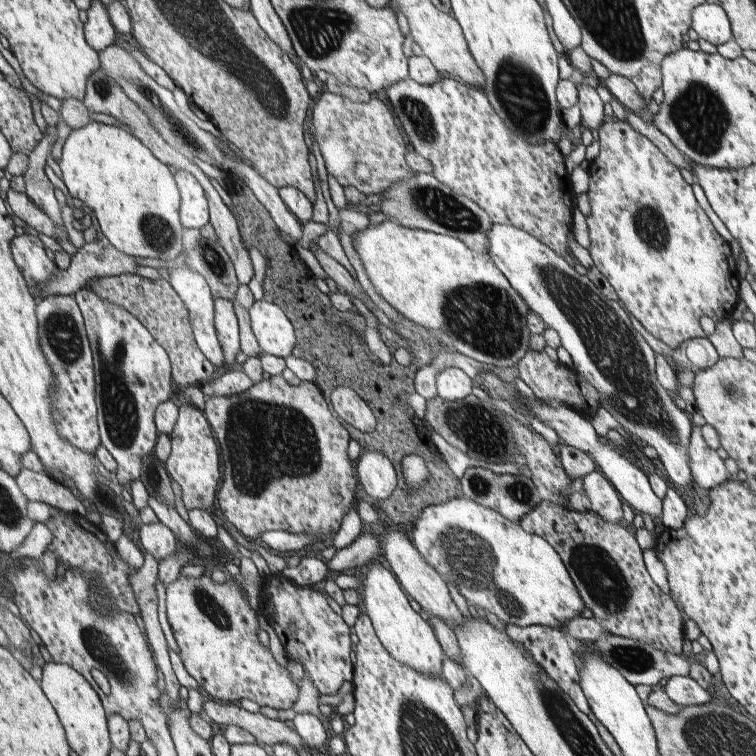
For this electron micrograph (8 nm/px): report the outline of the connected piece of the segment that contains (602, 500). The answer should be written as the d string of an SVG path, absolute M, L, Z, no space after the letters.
M600 470L587 474L582 482L592 504L591 510L608 522L619 523L622 520L622 500L612 483Z

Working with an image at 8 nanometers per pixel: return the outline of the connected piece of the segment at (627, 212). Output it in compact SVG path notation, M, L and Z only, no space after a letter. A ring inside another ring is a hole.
M614 118L612 121L602 124L596 139L600 143L600 154L586 164L589 173L589 189L587 191L592 207L592 214L583 219L584 226L584 242L588 246L588 250L594 266L598 268L600 274L610 282L614 290L618 294L619 300L622 301L624 308L627 308L632 316L638 319L638 322L644 328L667 344L670 348L678 348L684 341L706 337L706 333L700 325L702 316L709 316L717 323L724 321L735 311L737 302L739 301L739 276L736 270L736 260L732 257L730 244L714 229L714 225L706 212L694 197L692 185L686 183L686 180L680 173L680 168L676 166L648 137L642 136L636 129L633 129L626 121L619 121Z

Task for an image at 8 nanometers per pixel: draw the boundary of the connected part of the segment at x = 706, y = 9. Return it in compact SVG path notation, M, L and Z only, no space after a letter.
M704 3L692 11L691 27L698 36L716 46L733 38L731 22L726 11L716 3Z

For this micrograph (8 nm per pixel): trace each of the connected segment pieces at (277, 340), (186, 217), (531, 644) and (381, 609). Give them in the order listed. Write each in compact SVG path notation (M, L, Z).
M256 301L249 310L251 327L262 354L286 358L296 344L294 328L276 303Z
M176 171L176 182L183 193L180 205L183 225L186 228L201 229L210 223L210 198L206 196L202 185L190 172Z
M511 625L508 627L508 632L511 639L520 647L526 649L527 654L535 660L536 664L542 667L544 672L547 672L547 675L555 680L565 693L568 693L568 696L572 697L580 710L587 714L591 712L590 702L583 691L576 652L573 649L571 640L560 628L550 628L544 625L532 625L531 627Z
M376 560L371 563L366 572L366 580L360 580L360 592L362 598L362 612L371 617L374 631L379 639L397 661L408 665L411 669L418 670L427 677L442 677L443 664L446 663L447 655L443 645L438 644L437 636L434 636L433 626L430 626L418 611L414 612L410 606L408 596L402 590L403 586L388 572L384 566Z

